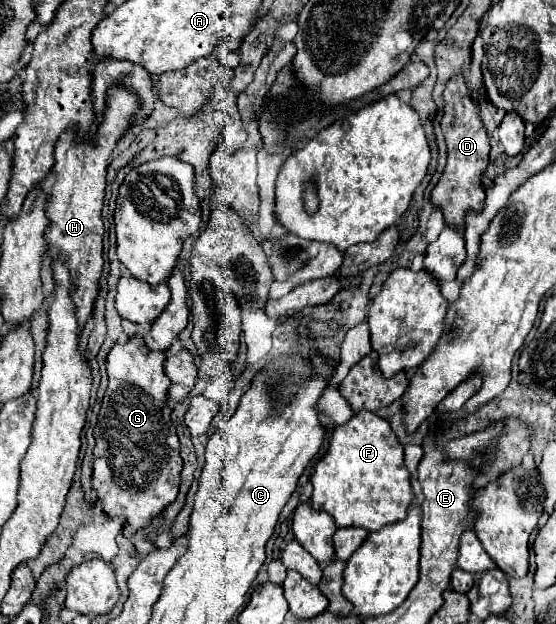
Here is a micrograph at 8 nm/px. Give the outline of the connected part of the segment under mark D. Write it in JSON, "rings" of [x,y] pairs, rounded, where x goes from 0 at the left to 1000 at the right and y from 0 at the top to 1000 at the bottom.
{"rings":[[[815,122],[797,147],[800,160],[800,183],[793,189],[793,205],[804,228],[804,263],[775,308],[775,324],[797,337],[804,359],[829,365],[840,337],[865,337],[872,321],[872,304],[865,295],[865,279],[879,263],[879,215],[862,183],[862,163],[851,157],[847,144],[840,141],[836,122]]]}

